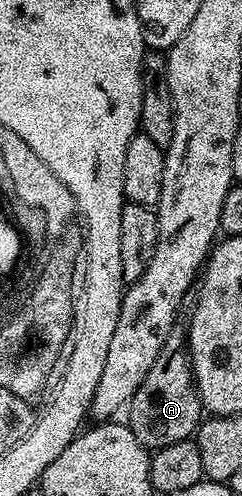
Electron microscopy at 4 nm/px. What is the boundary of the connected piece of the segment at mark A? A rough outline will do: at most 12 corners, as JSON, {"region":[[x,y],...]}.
{"region":[[177,322],[125,420],[148,450],[192,439],[204,416]]}

